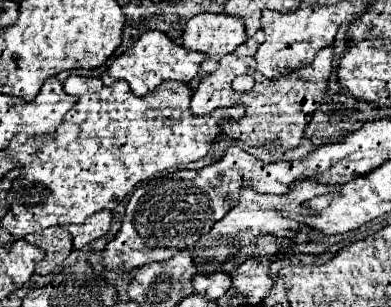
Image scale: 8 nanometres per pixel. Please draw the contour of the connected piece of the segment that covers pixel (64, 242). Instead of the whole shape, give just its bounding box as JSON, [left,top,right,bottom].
[25,226,73,274]

